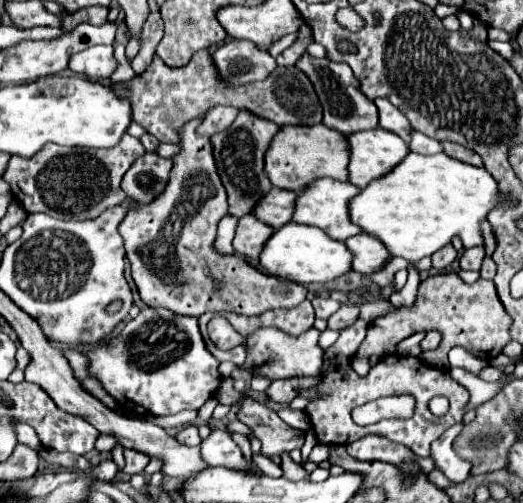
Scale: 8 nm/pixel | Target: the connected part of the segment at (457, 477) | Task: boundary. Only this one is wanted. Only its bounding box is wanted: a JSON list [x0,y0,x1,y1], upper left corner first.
[431,424,469,482]

